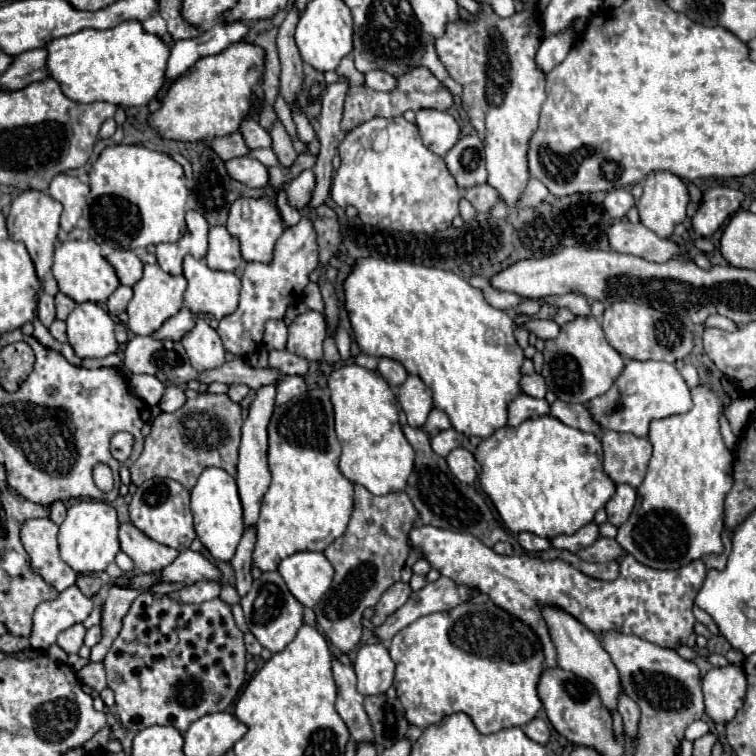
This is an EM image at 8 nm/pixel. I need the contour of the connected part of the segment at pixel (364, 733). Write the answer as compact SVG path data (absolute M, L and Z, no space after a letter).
M333 658L333 676L337 684L337 712L345 720L355 742L373 742L373 728L363 708L363 696L355 686L353 666L345 666Z

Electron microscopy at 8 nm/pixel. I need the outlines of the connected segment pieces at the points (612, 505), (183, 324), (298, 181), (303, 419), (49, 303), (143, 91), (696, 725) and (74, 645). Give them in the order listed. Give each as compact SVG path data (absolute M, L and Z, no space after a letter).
M617 484L617 492L605 506L609 522L613 526L621 526L623 522L627 522L631 510L633 510L633 504L635 504L635 488L631 488L627 484Z
M183 308L183 310L179 310L179 314L167 318L167 322L163 322L163 326L159 330L155 330L151 336L155 340L173 340L173 342L177 342L177 340L183 338L183 334L187 330L191 330L191 322L195 322L195 316L187 308Z
M303 170L297 178L287 184L287 200L295 208L303 208L309 204L311 194L315 188L315 174L313 170Z
M309 390L305 396L277 406L269 422L269 448L267 462L271 470L271 486L261 504L261 516L257 522L257 540L253 548L253 566L261 572L277 570L279 562L295 552L311 550L323 552L335 538L343 536L353 512L353 484L339 470L341 444L333 428L333 410L327 390Z
M41 294L41 300L39 300L39 320L49 328L51 322L55 320L55 304L53 304L53 296L49 294Z
M137 20L121 22L109 30L81 30L71 36L53 38L45 44L47 50L47 70L53 80L59 82L61 92L81 104L91 102L111 102L117 106L147 106L151 98L161 90L165 82L165 68L167 68L167 54L169 46L163 44L159 36L147 34Z
M695 720L695 722L691 722L687 728L685 728L685 738L687 740L697 740L697 738L701 738L703 734L707 734L709 732L709 726L703 722L703 720Z
M75 624L67 630L63 630L57 636L57 644L67 652L67 654L77 654L79 648L83 646L83 638L85 638L85 626L83 624Z

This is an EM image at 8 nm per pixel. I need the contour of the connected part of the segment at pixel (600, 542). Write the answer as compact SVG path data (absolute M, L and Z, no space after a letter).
M597 538L595 544L579 550L577 556L587 562L611 562L611 560L617 560L623 556L623 548L617 544L617 540Z

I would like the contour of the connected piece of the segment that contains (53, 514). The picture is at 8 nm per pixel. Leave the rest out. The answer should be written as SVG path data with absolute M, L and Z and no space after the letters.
M53 502L49 506L49 520L53 520L55 524L61 524L63 518L65 518L65 514L67 514L67 508L65 508L63 502Z

